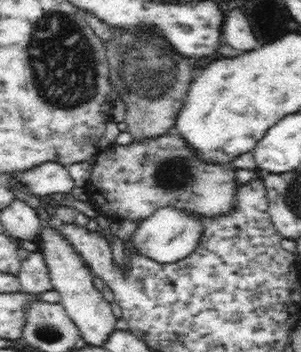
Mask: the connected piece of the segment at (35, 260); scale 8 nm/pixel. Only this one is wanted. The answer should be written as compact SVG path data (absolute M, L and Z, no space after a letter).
M41 251L30 252L21 262L19 278L22 293L41 293L53 288L47 264Z

